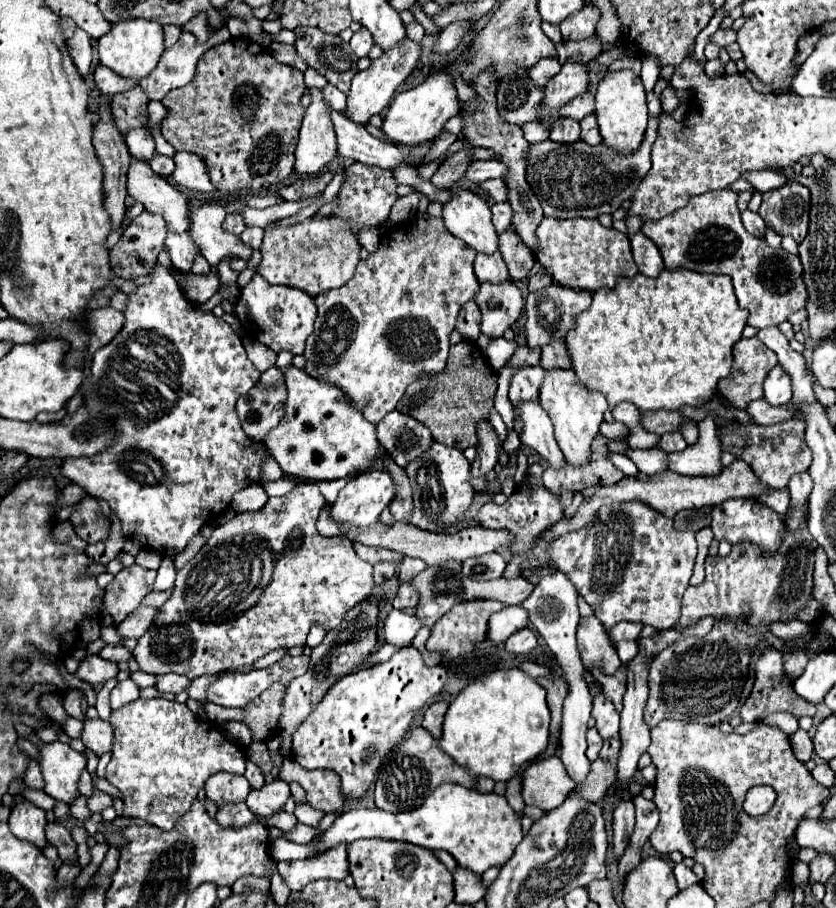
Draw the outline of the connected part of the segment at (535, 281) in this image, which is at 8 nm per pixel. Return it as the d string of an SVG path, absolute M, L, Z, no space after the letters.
M537 274L537 276L531 276L531 278L529 278L527 288L529 288L529 292L537 292L537 290L549 286L549 284L553 284L553 280L551 280L549 276L545 276L545 274Z

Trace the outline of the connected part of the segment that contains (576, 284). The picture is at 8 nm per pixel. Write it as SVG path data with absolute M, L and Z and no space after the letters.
M543 218L537 228L541 250L537 252L537 260L553 270L555 282L571 288L599 290L603 286L613 288L617 276L633 278L637 274L637 264L631 254L629 238L615 228L605 228L597 220L591 218Z

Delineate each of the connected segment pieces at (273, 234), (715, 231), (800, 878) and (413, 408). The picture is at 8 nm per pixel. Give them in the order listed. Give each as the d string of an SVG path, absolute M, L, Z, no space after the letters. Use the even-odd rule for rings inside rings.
M307 218L305 222L289 228L265 228L265 238L261 246L261 266L259 274L265 276L269 284L283 284L291 288L299 288L309 296L317 296L319 292L341 288L355 272L359 262L359 242L353 232L345 232L341 228L341 220Z
M729 188L693 196L681 212L665 216L657 224L645 224L641 232L657 244L667 270L689 268L703 274L731 276L737 300L741 308L749 310L749 324L755 328L777 326L791 312L805 308L807 292L799 256L791 256L783 248L769 248L765 240L749 234L737 210L737 194Z
M795 860L795 862L793 862L793 876L791 876L793 884L795 884L795 886L797 886L797 884L803 884L803 882L807 882L807 878L809 878L809 868L807 868L807 864L801 862L801 860Z
M463 340L451 346L447 366L439 376L423 376L405 390L405 396L399 400L397 410L423 422L433 432L433 438L437 442L465 450L469 446L477 446L477 424L481 420L489 420L495 392L497 372L487 364L477 344Z

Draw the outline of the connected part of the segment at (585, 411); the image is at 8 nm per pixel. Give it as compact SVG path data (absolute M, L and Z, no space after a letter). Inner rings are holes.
M557 370L557 372L547 372L545 376L545 384L541 386L541 406L553 422L555 438L565 454L567 464L575 468L585 466L591 460L591 442L599 432L599 424L603 422L603 412L607 410L605 396L601 392L583 388L575 372Z

